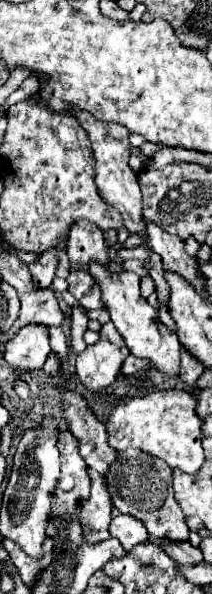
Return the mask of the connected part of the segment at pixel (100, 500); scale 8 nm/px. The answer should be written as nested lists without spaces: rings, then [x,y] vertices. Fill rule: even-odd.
[[[89,468],[89,478],[91,478],[91,494],[87,502],[79,502],[79,518],[83,538],[85,542],[101,542],[109,538],[109,522],[111,522],[111,494],[107,480],[99,476],[95,470]]]

